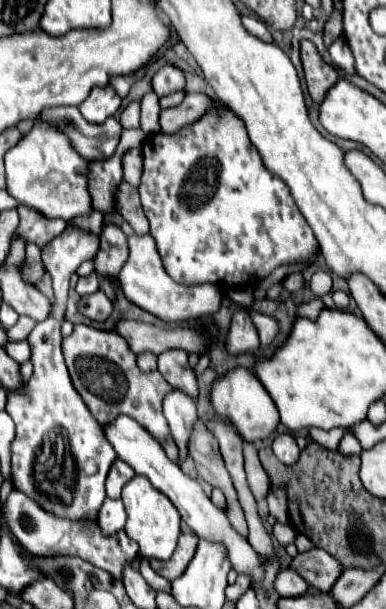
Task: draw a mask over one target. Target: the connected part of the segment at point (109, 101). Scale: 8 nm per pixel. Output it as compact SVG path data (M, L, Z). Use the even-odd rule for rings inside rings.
M95 86L89 92L89 98L81 102L79 110L89 122L105 122L109 116L115 116L119 106L121 106L121 98L113 86L105 86L105 88Z

